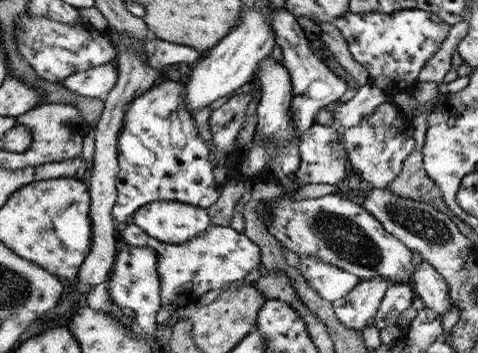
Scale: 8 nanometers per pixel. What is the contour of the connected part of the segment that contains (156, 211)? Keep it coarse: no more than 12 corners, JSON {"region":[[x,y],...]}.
{"region":[[148,203],[132,218],[150,236],[186,243],[211,226],[205,208]]}

